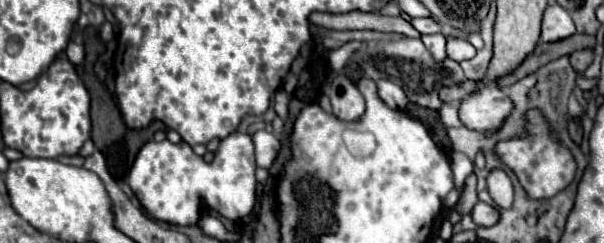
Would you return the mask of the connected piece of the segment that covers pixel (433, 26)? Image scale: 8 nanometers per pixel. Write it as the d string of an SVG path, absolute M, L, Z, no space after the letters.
M427 16L427 18L413 18L411 24L421 32L421 34L435 34L435 32L443 32L443 26L433 18L433 16Z

